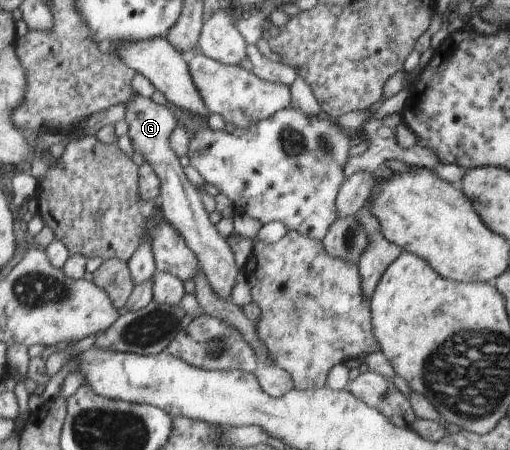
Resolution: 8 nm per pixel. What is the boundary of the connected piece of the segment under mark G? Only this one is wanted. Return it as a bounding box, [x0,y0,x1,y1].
[125,96,237,300]

